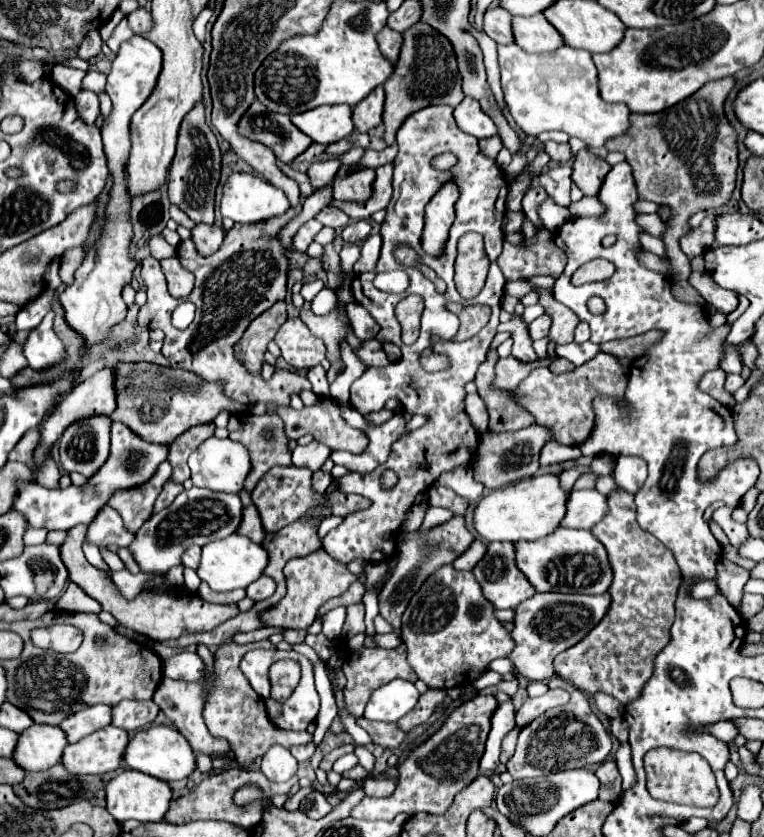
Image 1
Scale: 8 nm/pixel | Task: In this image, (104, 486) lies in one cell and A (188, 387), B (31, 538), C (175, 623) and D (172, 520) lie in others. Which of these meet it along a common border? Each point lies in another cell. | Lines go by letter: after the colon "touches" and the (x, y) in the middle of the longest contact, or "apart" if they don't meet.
A: touches (139, 435)
B: touches (39, 527)
C: touches (77, 525)
D: apart

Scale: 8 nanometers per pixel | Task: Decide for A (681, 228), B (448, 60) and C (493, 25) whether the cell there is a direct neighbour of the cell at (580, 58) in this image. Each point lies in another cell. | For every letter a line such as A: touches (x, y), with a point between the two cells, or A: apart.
A: touches (622, 134)
B: apart
C: touches (505, 43)

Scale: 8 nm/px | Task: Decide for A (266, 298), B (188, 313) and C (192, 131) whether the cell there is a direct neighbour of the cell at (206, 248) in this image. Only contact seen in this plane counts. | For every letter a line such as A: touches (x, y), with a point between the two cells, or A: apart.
A: touches (210, 254)
B: apart
C: touches (205, 223)

